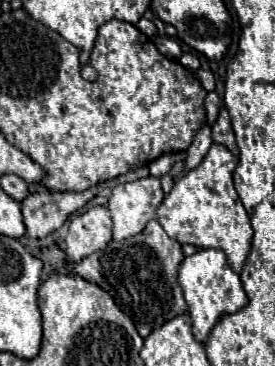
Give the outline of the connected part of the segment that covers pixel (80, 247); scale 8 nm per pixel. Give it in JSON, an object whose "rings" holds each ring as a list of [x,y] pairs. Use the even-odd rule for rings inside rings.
{"rings":[[[94,206],[70,220],[66,236],[66,256],[80,260],[112,240],[112,216],[106,206]]]}

